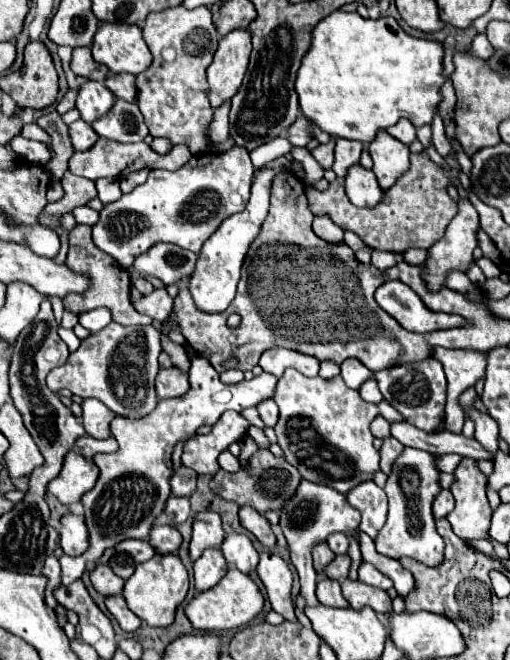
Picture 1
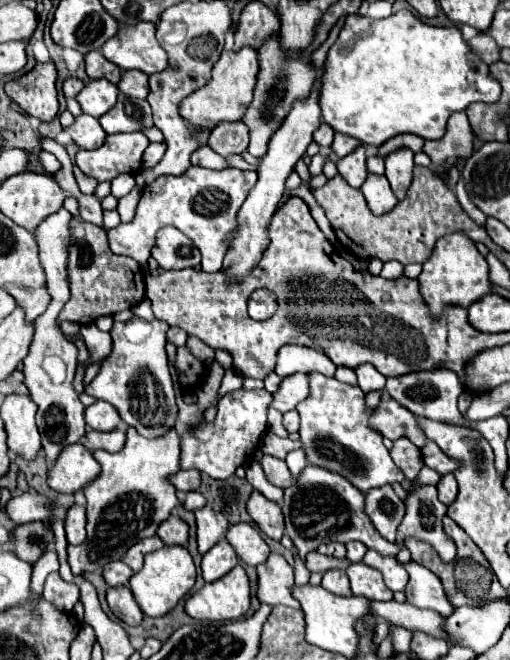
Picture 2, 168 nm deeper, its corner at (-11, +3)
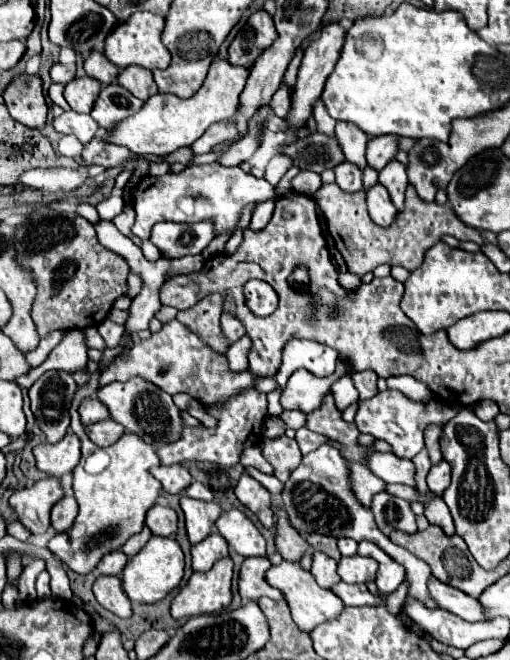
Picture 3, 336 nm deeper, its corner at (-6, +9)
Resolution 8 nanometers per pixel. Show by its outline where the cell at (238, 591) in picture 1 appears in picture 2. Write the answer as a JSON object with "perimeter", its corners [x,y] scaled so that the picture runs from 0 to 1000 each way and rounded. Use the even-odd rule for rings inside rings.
{"perimeter":[[[475,858],[455,861],[443,873],[376,900],[365,927],[380,939],[467,939],[490,924],[490,879]]]}

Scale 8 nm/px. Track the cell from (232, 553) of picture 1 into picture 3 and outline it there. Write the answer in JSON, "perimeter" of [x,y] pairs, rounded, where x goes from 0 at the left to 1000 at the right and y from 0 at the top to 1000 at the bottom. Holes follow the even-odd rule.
{"perimeter":[[[449,773],[437,776],[422,791],[429,809],[445,824],[473,842],[520,842],[520,815],[500,800],[500,794],[473,776]]]}

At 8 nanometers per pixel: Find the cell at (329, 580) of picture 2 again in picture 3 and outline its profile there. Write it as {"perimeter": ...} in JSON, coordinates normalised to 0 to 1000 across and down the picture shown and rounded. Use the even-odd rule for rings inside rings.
{"perimeter":[[[614,836],[614,855],[610,855],[610,870],[633,891],[657,888],[669,876],[661,870],[661,852],[645,845],[633,836]]]}

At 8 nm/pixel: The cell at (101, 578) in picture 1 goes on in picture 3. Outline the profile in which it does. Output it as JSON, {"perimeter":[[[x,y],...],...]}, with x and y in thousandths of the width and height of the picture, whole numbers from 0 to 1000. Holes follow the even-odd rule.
{"perimeter":[[[225,833],[202,842],[202,848],[190,855],[190,864],[210,873],[237,873],[245,855],[249,855],[249,842],[237,833]]]}

